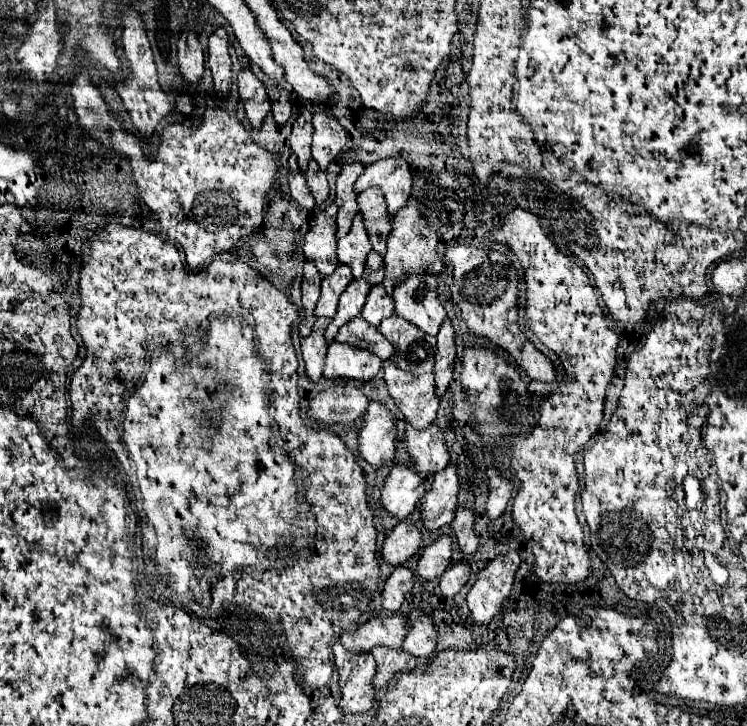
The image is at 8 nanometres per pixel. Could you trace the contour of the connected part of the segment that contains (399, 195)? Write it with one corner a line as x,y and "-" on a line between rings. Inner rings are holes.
388,157
382,161
370,163
368,167
364,167
364,173
354,183
356,193
362,193
362,189
368,189
368,187
382,189
388,215
394,217
398,209
406,207
406,201
410,197
412,171
402,157

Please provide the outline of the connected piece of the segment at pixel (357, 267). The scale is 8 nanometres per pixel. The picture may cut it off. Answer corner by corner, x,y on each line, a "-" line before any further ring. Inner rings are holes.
354,217
352,229
346,237
338,239
338,261
342,265
348,265
352,269
354,279
362,277
366,257
370,253
370,239
366,237
366,229
362,223
362,217

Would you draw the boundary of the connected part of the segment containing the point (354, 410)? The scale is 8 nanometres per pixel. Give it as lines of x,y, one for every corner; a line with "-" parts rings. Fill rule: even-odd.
356,387
350,389
326,389
320,391
308,407
310,419
324,423
324,425
334,425
334,423
354,423
360,415
366,413
368,409
368,399
364,393

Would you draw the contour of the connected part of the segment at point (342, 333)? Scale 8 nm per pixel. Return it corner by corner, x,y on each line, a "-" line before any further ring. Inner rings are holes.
362,317
352,319
350,323
346,323
340,331
338,331
338,343
352,343
358,349
366,349
374,355
378,355
382,361
390,359
390,355
394,355
394,347
390,345
390,341
386,341
386,337
382,337
382,333
378,333
378,329
370,323
366,323

